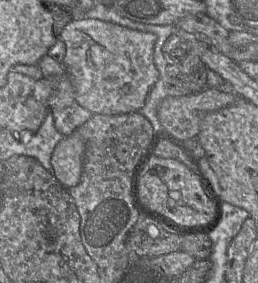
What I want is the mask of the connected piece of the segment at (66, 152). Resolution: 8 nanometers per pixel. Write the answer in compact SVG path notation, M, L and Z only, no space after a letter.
M75 132L59 142L51 156L55 178L67 189L76 186L82 175L85 144Z

